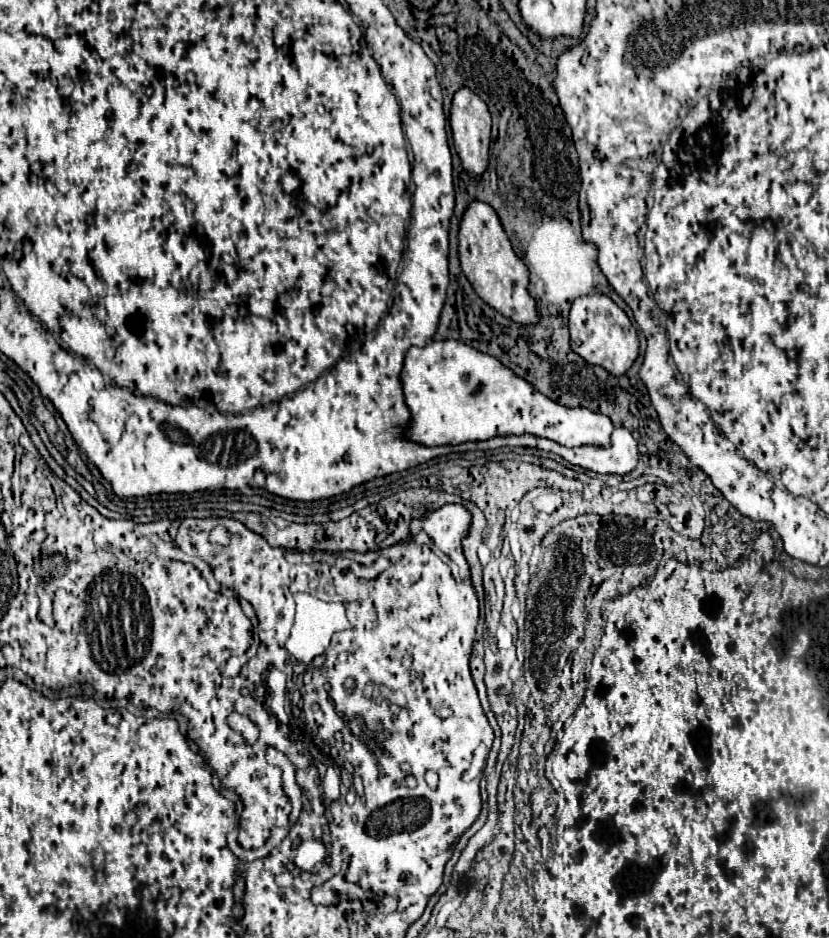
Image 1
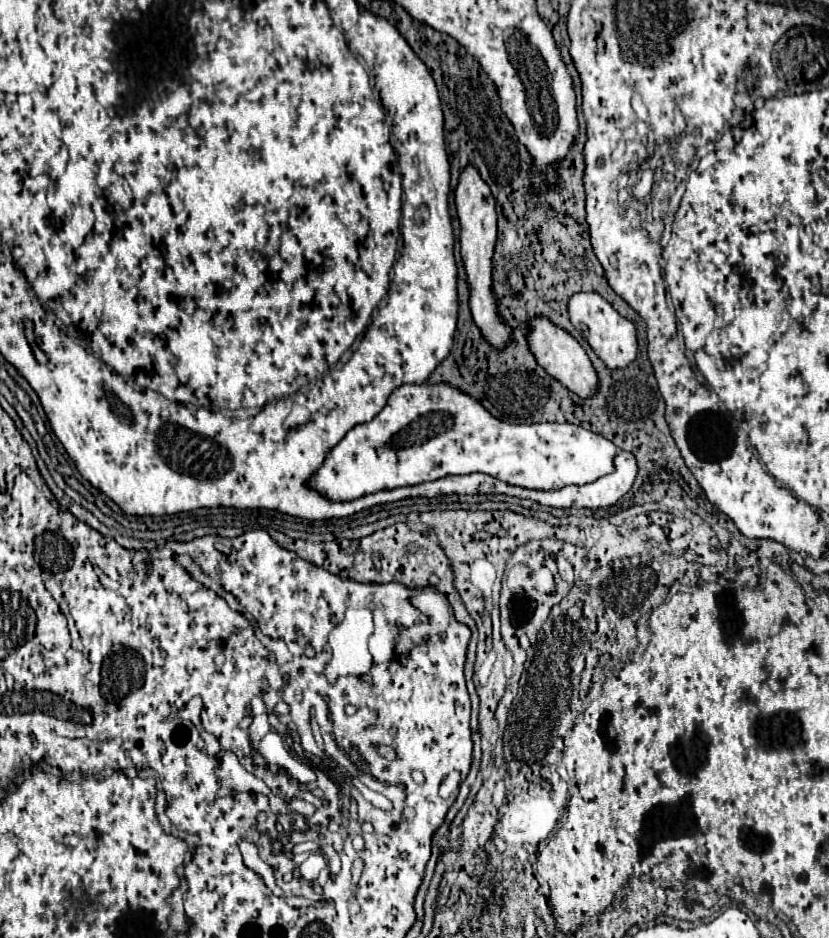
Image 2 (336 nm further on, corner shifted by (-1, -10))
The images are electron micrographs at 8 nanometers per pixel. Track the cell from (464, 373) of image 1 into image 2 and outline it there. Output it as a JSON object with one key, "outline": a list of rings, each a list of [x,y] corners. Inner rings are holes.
{"outline":[[[404,384],[396,388],[382,412],[366,424],[354,426],[338,446],[332,448],[322,468],[312,478],[312,488],[330,500],[354,500],[370,492],[390,490],[398,486],[414,486],[428,480],[438,480],[448,474],[482,472],[500,478],[508,484],[554,490],[570,484],[588,484],[614,470],[616,446],[604,436],[576,424],[540,422],[540,424],[508,424],[484,410],[476,398],[468,398],[462,390],[442,384]]]}

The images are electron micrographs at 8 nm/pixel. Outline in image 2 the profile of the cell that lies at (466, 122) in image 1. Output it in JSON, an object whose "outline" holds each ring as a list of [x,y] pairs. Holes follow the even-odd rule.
{"outline":[[[466,166],[460,174],[456,192],[456,210],[462,224],[460,232],[460,244],[462,244],[462,260],[468,274],[470,284],[470,310],[474,316],[474,322],[480,326],[486,340],[496,346],[498,350],[504,348],[504,344],[510,340],[510,328],[502,324],[496,310],[496,298],[492,294],[492,252],[496,244],[496,200],[492,196],[490,186],[480,178],[480,172],[474,166]]]}

